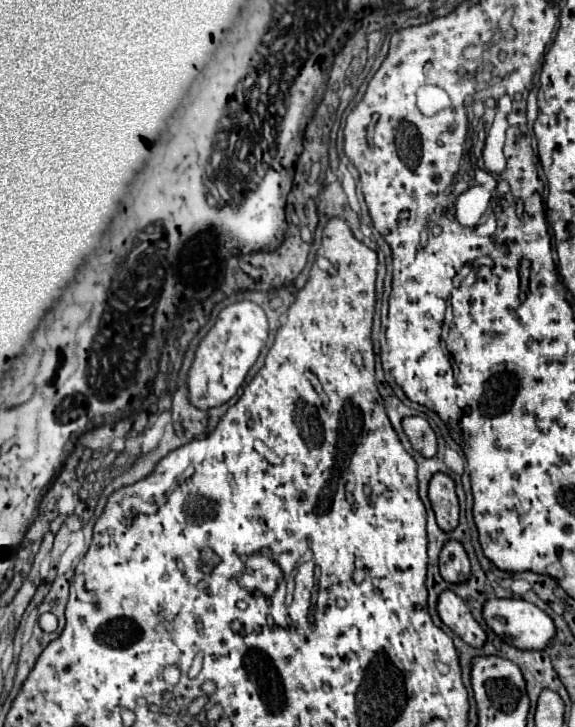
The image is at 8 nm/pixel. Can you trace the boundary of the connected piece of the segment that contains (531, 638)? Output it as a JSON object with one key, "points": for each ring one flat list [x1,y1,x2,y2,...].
{"points":[[489,598,483,604,483,618,499,638,521,650,543,650,549,644,549,638,553,638,553,620,523,598]]}

